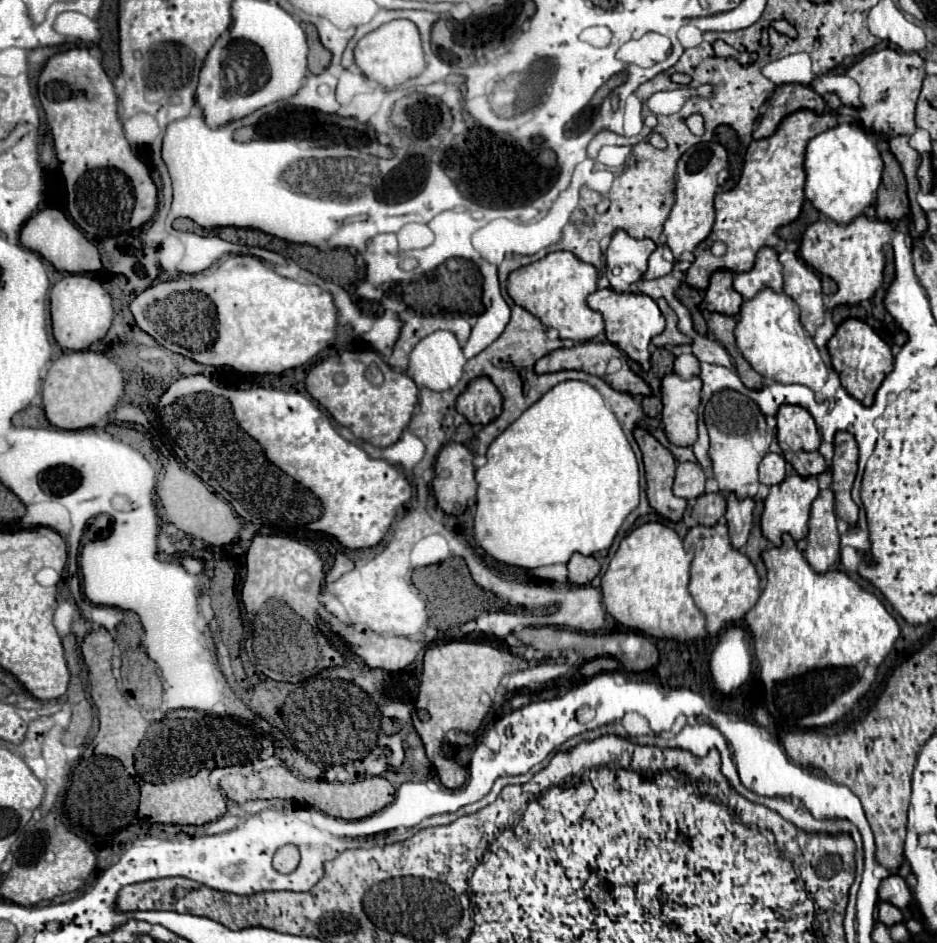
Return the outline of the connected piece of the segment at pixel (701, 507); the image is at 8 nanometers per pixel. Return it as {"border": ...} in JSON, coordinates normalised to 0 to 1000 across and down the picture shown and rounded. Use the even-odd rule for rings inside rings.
{"border":[[[752,523],[748,527],[744,527],[740,540],[737,540],[737,548],[752,559],[763,557],[769,548],[774,546],[774,527],[772,523]]]}

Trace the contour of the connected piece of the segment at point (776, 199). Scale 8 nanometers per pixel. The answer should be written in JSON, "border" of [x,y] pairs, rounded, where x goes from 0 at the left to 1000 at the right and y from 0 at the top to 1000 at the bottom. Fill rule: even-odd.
{"border":[[[857,116],[853,120],[844,120],[844,124],[838,124],[836,133],[831,133],[831,137],[823,145],[814,150],[804,150],[797,156],[795,175],[789,194],[780,203],[763,207],[763,226],[765,226],[763,239],[759,249],[742,264],[742,277],[733,287],[735,304],[746,309],[755,306],[759,292],[767,285],[778,285],[782,290],[801,287],[806,279],[806,270],[812,262],[823,262],[829,268],[838,264],[838,256],[834,256],[827,249],[827,245],[848,234],[855,226],[855,217],[859,211],[857,209],[859,154],[870,143],[891,133],[893,133],[893,122],[889,120],[870,122]],[[763,256],[774,258],[776,262],[774,270],[763,273],[759,268],[759,260]]]}

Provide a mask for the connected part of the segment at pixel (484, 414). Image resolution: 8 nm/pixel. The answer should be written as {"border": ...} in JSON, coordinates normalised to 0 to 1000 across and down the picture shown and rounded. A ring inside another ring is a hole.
{"border":[[[511,400],[501,406],[498,415],[488,423],[488,436],[503,451],[520,451],[528,446],[537,436],[537,423],[520,400]]]}

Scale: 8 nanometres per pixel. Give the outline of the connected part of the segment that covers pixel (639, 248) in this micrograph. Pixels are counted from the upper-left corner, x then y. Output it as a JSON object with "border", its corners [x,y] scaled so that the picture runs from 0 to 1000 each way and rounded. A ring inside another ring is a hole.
{"border":[[[658,245],[646,266],[648,275],[648,296],[652,306],[665,311],[671,306],[673,300],[682,298],[691,287],[691,275],[699,266],[699,258],[695,253],[676,253],[667,245]],[[654,283],[661,283],[663,290],[654,292]]]}

